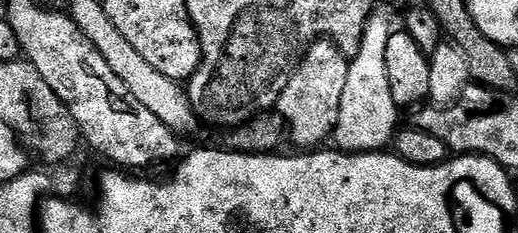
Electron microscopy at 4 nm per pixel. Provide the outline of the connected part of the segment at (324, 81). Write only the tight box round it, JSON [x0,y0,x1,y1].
[278,38,349,150]

